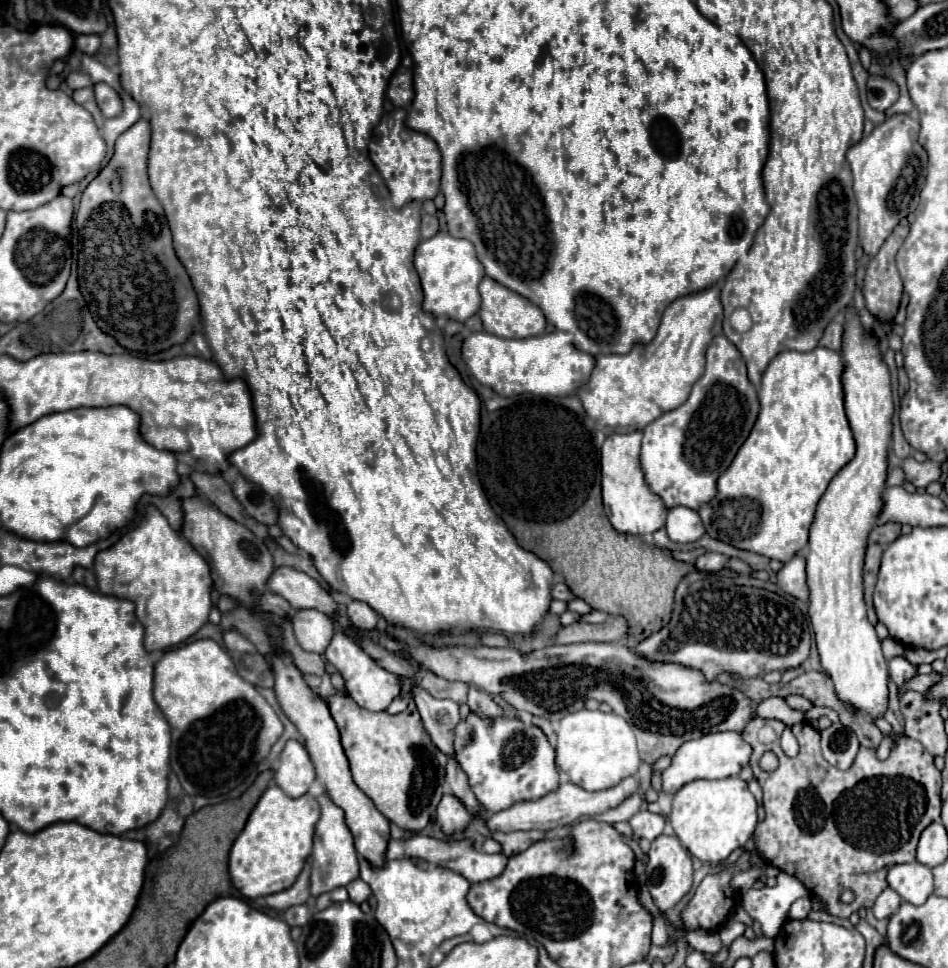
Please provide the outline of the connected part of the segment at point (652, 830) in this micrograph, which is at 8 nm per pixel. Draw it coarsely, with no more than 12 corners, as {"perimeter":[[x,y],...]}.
{"perimeter":[[647,809],[629,823],[635,837],[657,839],[665,829],[665,817]]}

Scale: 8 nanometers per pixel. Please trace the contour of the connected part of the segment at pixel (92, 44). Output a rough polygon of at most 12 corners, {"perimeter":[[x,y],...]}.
{"perimeter":[[75,35],[75,47],[93,55],[99,49],[99,35]]}

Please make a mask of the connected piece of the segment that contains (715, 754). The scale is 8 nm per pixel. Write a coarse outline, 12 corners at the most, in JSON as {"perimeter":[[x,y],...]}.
{"perimeter":[[735,731],[709,733],[677,749],[661,793],[695,779],[739,775],[751,747]]}

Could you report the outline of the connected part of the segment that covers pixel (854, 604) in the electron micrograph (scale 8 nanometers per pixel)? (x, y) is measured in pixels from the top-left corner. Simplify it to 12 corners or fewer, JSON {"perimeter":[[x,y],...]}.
{"perimeter":[[845,313],[855,457],[809,529],[809,619],[837,697],[869,721],[889,703],[863,601],[881,511],[891,383]]}

